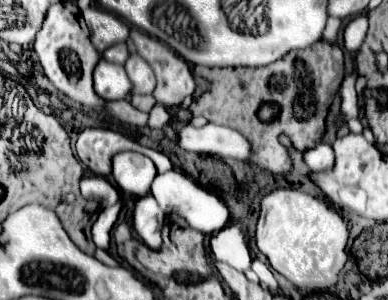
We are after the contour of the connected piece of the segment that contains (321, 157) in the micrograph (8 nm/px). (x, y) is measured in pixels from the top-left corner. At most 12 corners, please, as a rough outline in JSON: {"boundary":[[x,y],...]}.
{"boundary":[[327,142],[303,152],[313,172],[333,166],[333,150]]}

